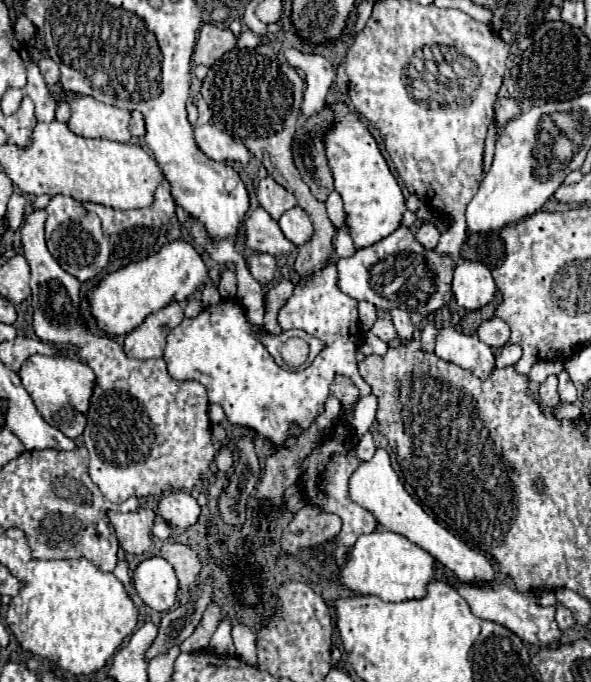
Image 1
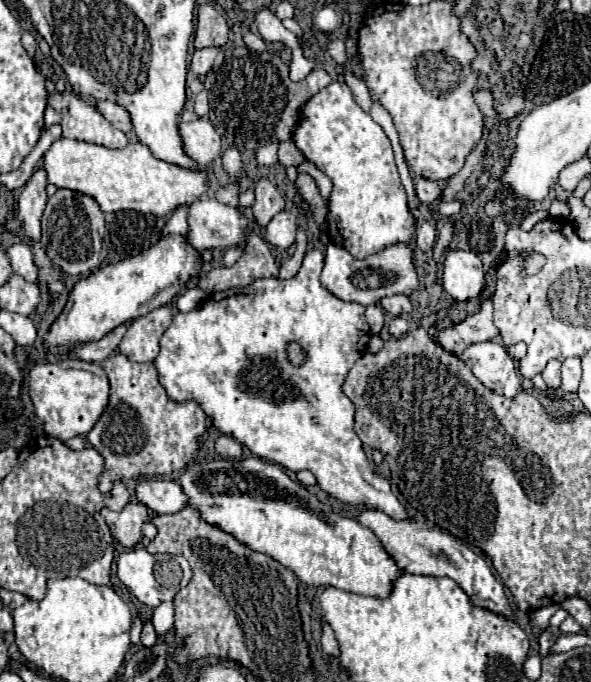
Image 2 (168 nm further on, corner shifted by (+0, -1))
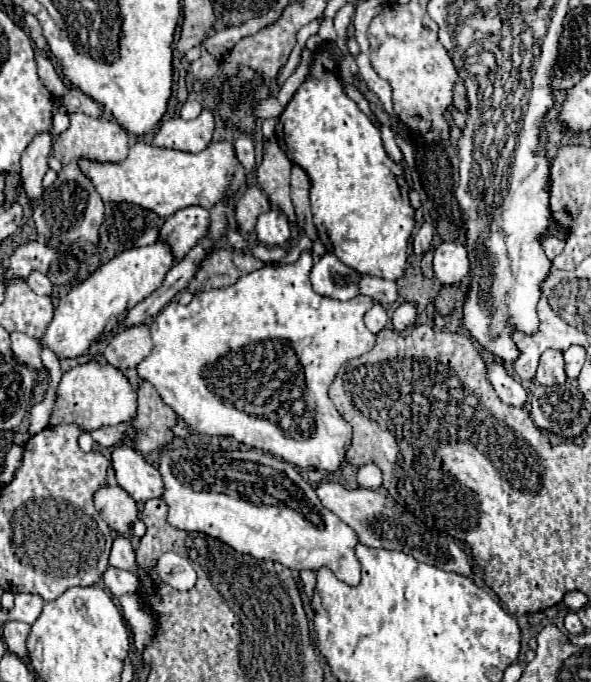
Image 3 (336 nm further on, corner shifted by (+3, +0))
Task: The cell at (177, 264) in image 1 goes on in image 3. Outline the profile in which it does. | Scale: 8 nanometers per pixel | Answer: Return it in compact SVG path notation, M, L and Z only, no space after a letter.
M161 241L119 253L59 299L55 317L49 323L43 341L57 353L59 359L85 355L89 347L99 341L99 337L113 331L115 323L119 323L137 303L149 297L157 287L161 287L171 265L173 255Z

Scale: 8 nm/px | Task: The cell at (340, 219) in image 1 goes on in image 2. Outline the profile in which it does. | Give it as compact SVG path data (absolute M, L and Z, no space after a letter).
M304 162L298 170L304 170L304 172L308 172L314 180L316 180L316 184L318 184L318 190L320 190L320 194L328 200L330 198L330 194L332 194L332 182L330 182L330 178L326 176L326 174L322 174L320 170L316 170L310 162Z

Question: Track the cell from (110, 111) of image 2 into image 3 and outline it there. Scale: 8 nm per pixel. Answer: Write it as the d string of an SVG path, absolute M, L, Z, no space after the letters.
M73 87L69 89L65 95L63 95L63 105L69 113L77 113L77 111L83 111L85 115L91 115L91 117L99 117L101 115L101 109L99 105L89 97L85 95L81 89Z

